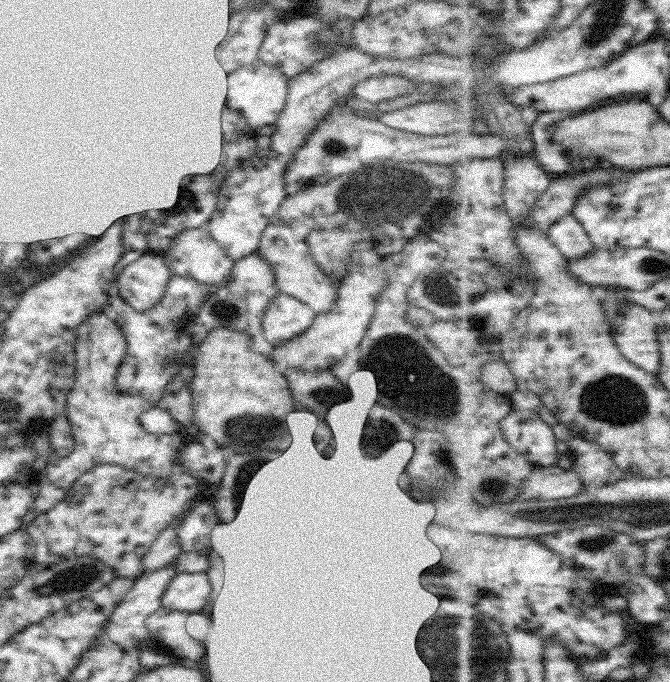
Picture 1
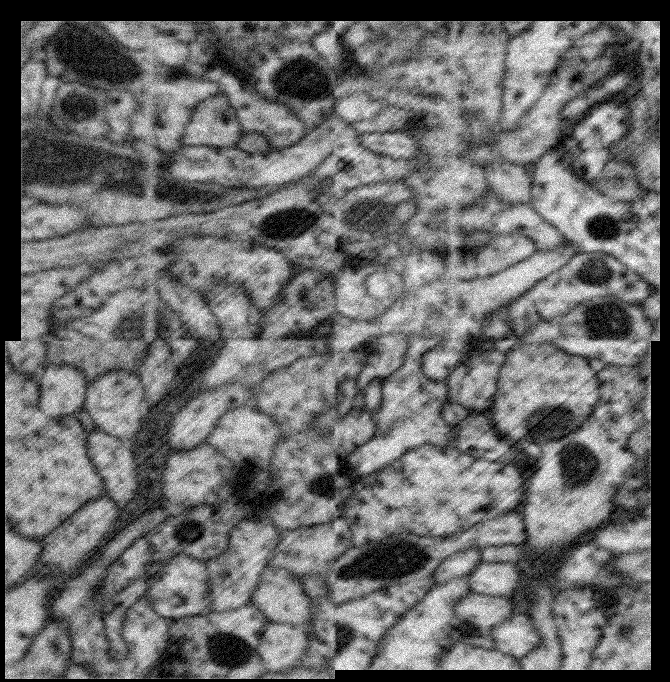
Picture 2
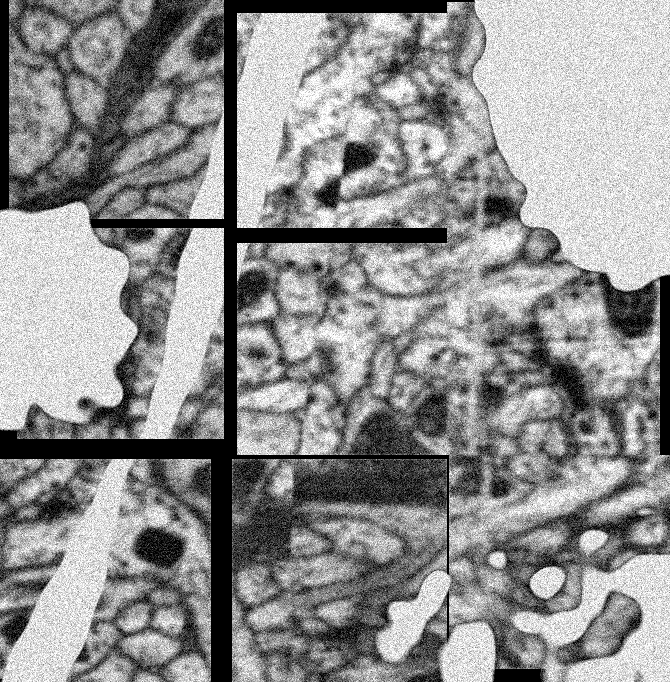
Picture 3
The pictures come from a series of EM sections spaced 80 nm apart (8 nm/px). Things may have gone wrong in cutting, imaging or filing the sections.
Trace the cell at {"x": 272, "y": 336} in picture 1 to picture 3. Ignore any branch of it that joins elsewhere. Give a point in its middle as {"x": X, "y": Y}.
{"x": 300, "y": 337}

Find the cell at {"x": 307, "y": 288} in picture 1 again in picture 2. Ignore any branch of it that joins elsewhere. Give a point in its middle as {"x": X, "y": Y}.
{"x": 279, "y": 596}

